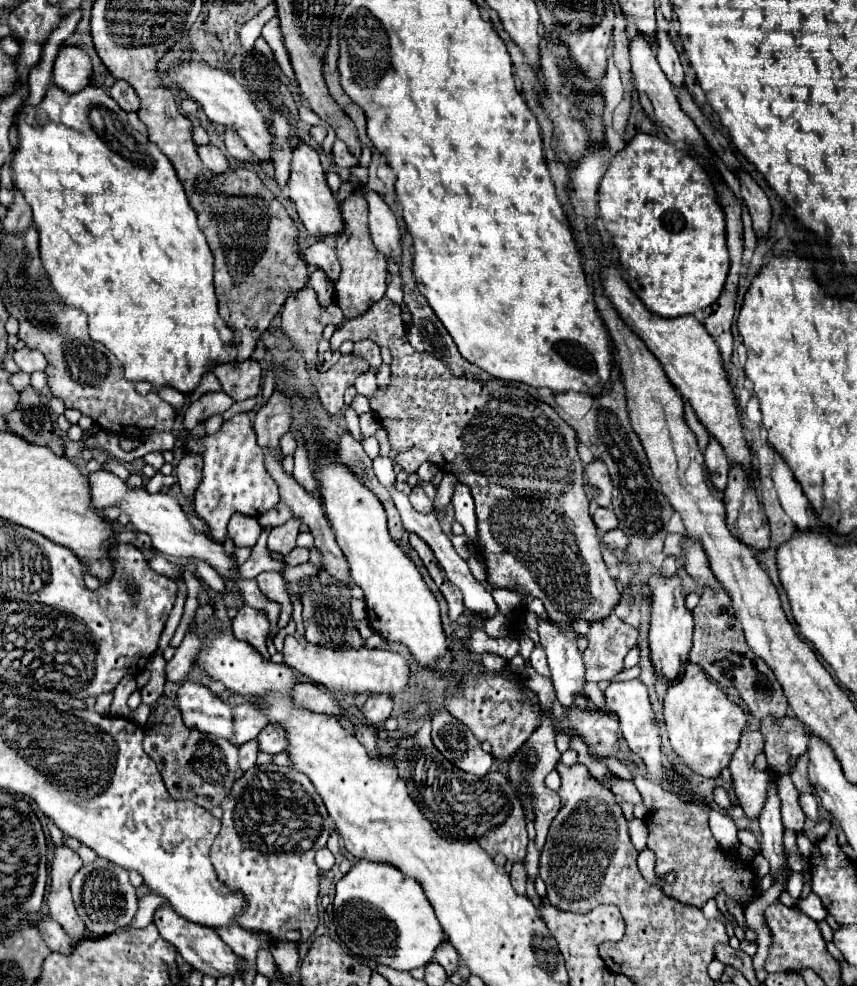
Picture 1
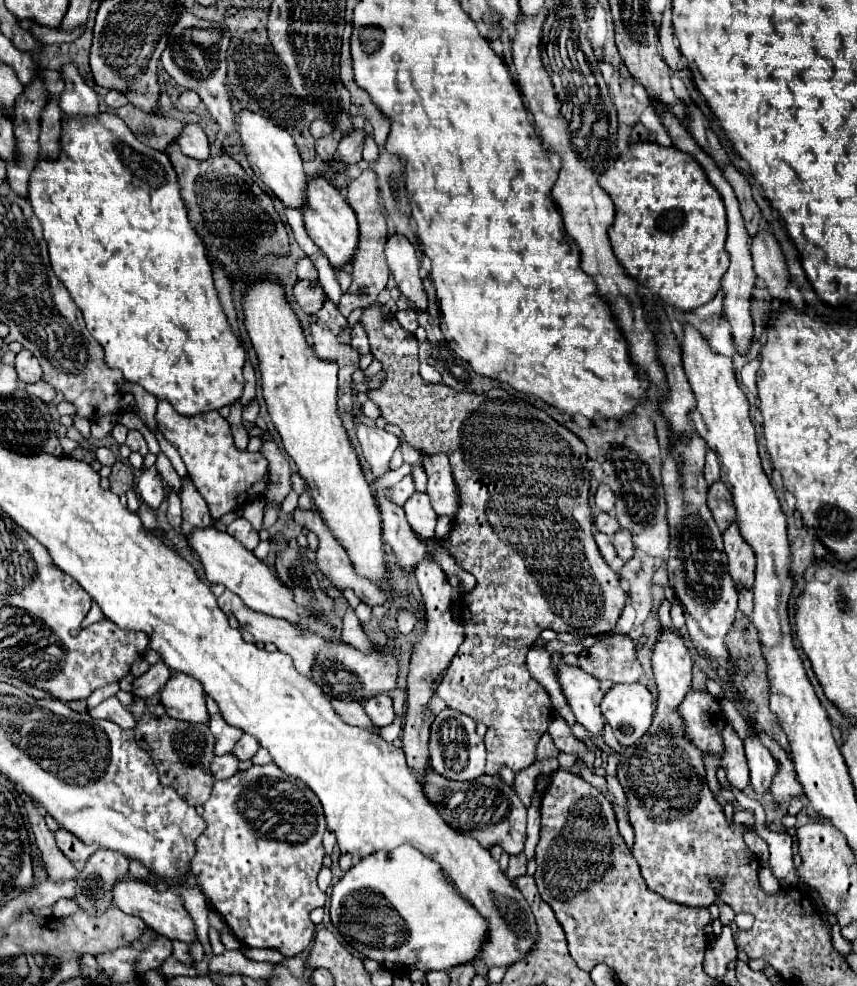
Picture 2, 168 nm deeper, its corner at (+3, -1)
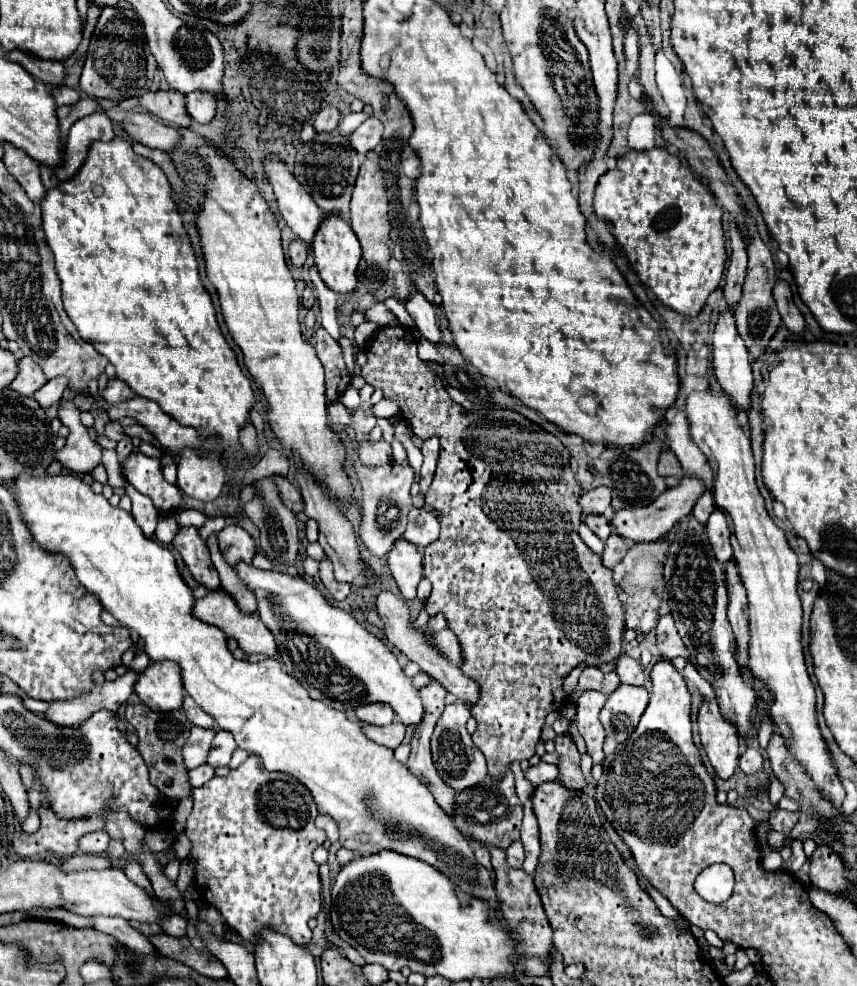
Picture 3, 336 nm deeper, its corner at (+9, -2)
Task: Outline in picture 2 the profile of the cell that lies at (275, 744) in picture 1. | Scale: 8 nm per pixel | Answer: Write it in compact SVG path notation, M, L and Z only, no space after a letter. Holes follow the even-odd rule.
M243 735L243 737L235 743L235 747L231 749L231 755L237 757L239 761L245 761L245 759L251 759L257 749L259 749L257 739L255 739L255 737L249 737L249 735Z

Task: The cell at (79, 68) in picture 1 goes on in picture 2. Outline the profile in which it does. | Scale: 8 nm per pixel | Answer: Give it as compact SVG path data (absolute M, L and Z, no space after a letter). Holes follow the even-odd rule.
M69 63L61 71L63 81L65 81L65 91L61 93L59 107L67 117L97 117L99 111L99 99L97 93L83 81L79 75L75 63Z

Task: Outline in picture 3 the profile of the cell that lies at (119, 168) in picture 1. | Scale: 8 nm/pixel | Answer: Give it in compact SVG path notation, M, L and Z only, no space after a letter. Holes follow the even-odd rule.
M115 136L113 142L91 142L91 150L87 150L87 162L83 162L81 170L75 172L69 180L59 182L55 186L55 190L47 190L43 200L39 202L39 206L41 206L41 212L43 212L45 240L47 240L47 246L51 248L51 252L55 256L55 270L57 270L59 280L61 280L63 306L65 306L69 318L73 320L73 324L77 326L81 338L91 342L95 346L95 350L99 350L99 354L103 354L115 366L117 378L127 382L127 386L135 394L157 402L179 424L197 428L197 432L203 438L209 436L209 434L219 434L225 448L229 448L229 446L237 448L239 446L237 432L245 424L247 414L249 414L249 410L255 402L253 388L251 388L247 376L243 374L235 352L231 350L231 346L227 344L227 340L221 332L221 326L219 326L217 316L215 316L211 294L205 290L205 286L201 282L199 264L197 264L193 246L191 246L189 236L183 228L181 216L177 212L177 204L173 202L171 184L169 184L167 176L163 174L163 170L157 164L153 164L149 158L135 154L133 148L131 148L131 142L127 142L123 136Z

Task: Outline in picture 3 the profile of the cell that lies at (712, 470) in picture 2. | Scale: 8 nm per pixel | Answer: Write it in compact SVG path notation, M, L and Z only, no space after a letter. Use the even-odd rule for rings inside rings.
M705 490L705 492L699 496L699 500L695 502L693 514L695 514L695 518L697 518L701 524L705 524L705 522L707 522L707 518L709 518L709 514L711 514L713 510L715 510L713 494L711 494L711 490Z

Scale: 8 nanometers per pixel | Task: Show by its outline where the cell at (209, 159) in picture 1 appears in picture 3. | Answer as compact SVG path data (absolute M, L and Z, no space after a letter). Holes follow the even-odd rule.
M133 114L133 116L125 118L123 128L133 140L139 140L139 142L143 142L151 148L163 150L163 152L173 152L181 142L179 130L155 120L149 114Z

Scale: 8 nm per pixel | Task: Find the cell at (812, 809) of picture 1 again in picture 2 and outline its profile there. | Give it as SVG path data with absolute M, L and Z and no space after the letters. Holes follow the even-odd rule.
M759 733L761 735L761 741L763 745L773 753L773 759L777 761L779 769L773 777L773 785L771 785L771 791L773 791L773 801L775 805L783 805L787 801L791 801L793 797L799 797L803 795L803 789L801 789L801 783L797 781L795 777L795 769L793 769L793 763L791 763L791 757L765 733Z

